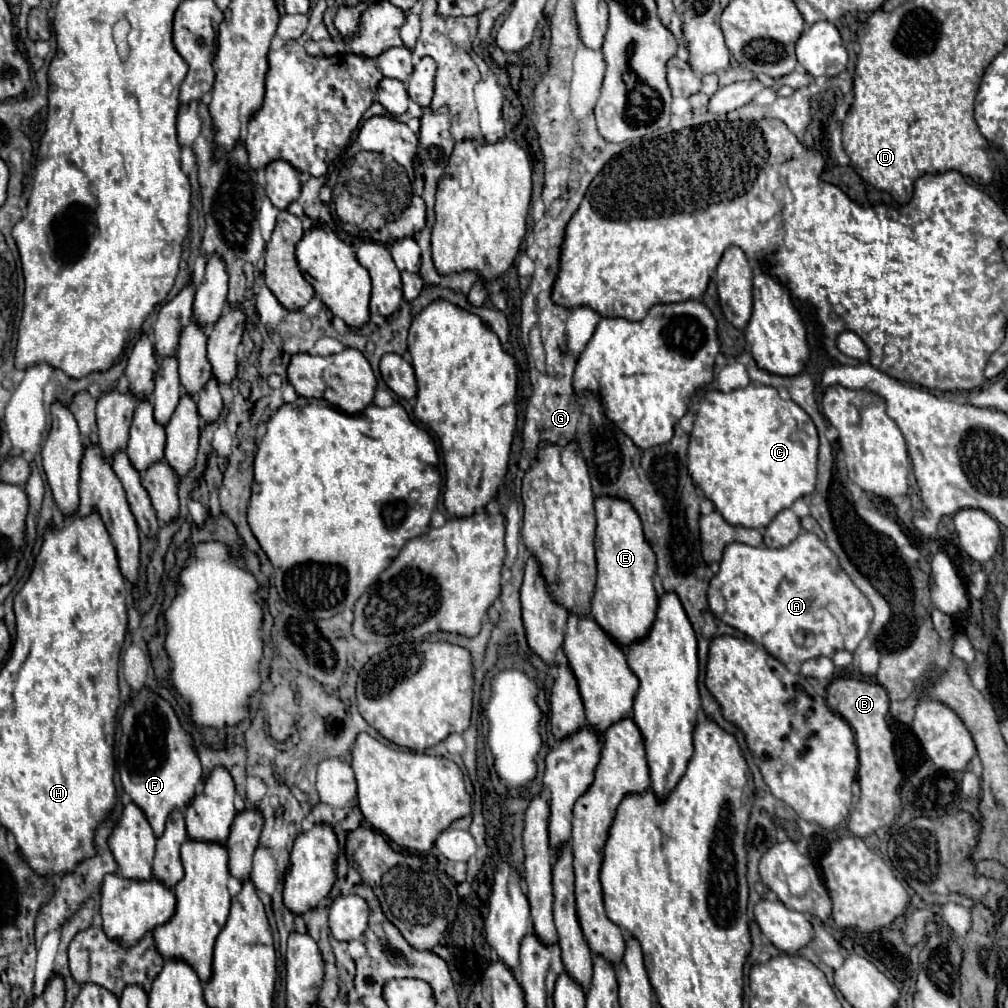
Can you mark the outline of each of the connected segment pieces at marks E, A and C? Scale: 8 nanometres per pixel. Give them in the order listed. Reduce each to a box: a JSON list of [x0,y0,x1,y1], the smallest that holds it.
[[590,494,658,646],[708,532,872,664],[688,384,818,528]]

